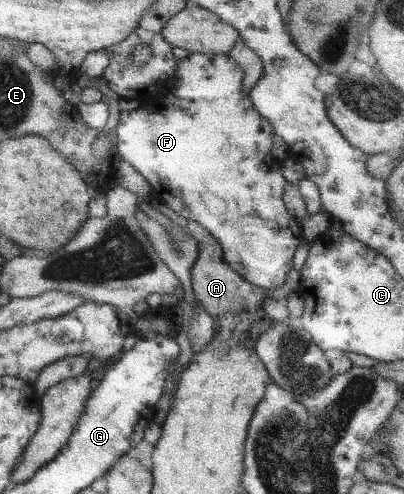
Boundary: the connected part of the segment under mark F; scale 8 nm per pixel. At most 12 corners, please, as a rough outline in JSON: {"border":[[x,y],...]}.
{"border":[[226,54],[112,135],[233,272],[275,291],[300,222],[273,127]]}

